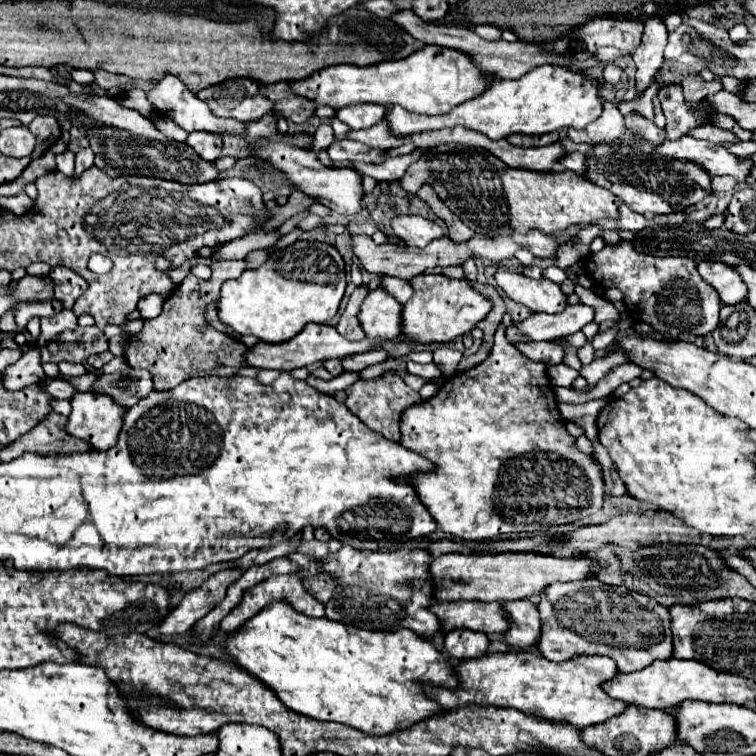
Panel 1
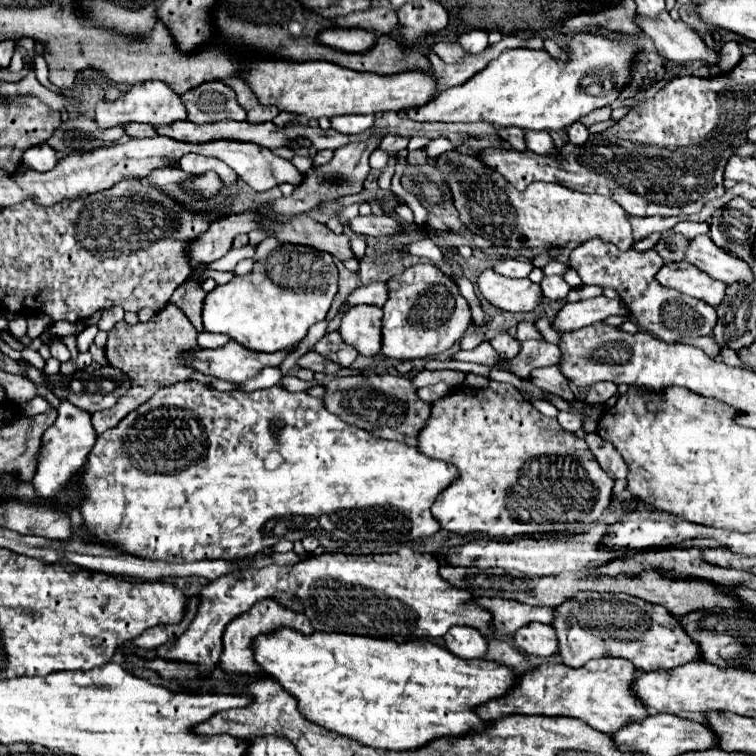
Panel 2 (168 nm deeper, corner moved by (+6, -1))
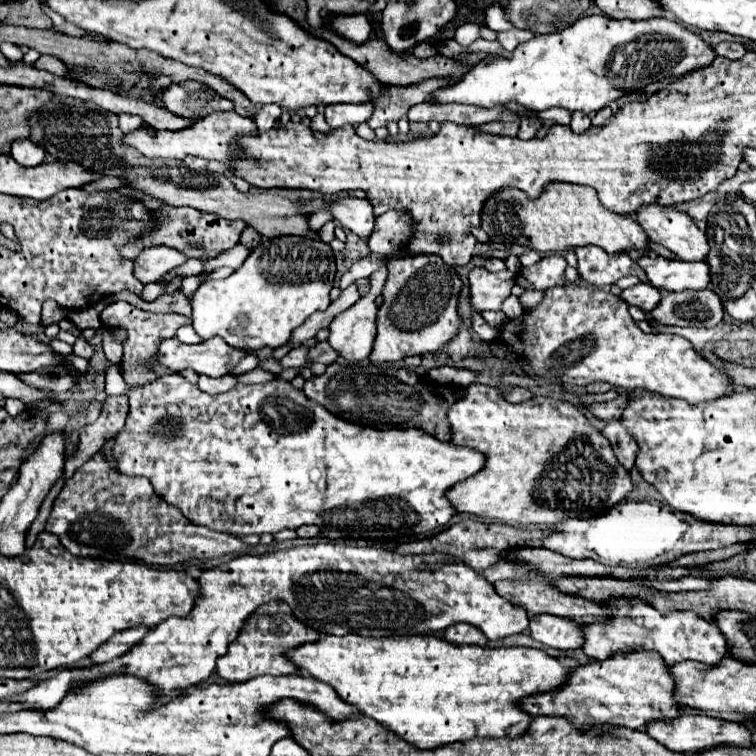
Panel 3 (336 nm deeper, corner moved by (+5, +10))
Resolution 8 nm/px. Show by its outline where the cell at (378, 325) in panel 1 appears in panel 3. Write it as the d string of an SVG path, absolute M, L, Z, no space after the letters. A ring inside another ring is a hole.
M382 267L374 272L369 277L371 284L369 294L365 298L359 298L351 308L347 308L339 316L335 316L333 322L329 324L329 338L327 338L327 342L331 344L331 348L335 348L335 352L339 352L341 358L351 360L351 362L361 362L361 360L369 358L371 348L373 348L373 340L375 340L375 318L377 318L375 299L382 293L387 276L388 270L386 267Z

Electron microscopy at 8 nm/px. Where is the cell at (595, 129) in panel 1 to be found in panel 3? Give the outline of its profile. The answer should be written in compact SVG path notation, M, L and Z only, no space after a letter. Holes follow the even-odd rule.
M573 112L573 118L571 118L571 130L573 132L579 132L579 134L583 134L585 130L589 130L589 126L591 126L591 118L587 116L587 114L583 114L583 112Z

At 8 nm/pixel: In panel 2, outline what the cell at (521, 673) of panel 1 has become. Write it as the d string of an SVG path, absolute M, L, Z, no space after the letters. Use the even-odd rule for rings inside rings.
M602 657L588 661L584 667L568 667L564 663L544 663L530 671L518 675L518 687L510 691L510 695L502 695L502 699L494 699L490 703L474 707L480 719L492 721L502 715L522 713L522 715L564 715L582 719L586 725L594 727L602 733L616 733L622 725L632 721L642 721L648 711L640 703L640 699L630 691L630 681L634 679L634 665L626 659Z

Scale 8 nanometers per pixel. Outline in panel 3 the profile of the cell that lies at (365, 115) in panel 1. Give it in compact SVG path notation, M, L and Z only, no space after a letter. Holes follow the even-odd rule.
M331 104L325 108L325 120L331 128L341 128L345 124L359 126L367 122L373 112L373 104Z

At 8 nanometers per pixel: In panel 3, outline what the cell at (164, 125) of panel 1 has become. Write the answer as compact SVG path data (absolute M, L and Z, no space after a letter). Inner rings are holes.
M119 114L119 128L127 134L127 132L133 132L137 128L141 128L143 120L139 116L131 116L131 114Z

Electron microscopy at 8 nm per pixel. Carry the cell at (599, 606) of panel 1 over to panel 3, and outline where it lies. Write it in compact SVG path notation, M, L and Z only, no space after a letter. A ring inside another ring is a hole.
M609 600L607 604L611 604L613 610L617 610L611 620L583 626L583 652L593 660L607 660L617 652L657 650L667 664L695 660L707 666L715 666L723 656L727 656L727 640L717 628L717 624L703 620L695 612L661 614L643 600Z

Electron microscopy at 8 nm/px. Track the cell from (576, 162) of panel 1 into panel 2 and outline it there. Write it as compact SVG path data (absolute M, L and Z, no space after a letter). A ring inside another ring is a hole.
M526 131L526 143L528 149L534 153L542 153L542 155L554 155L554 141L546 131Z

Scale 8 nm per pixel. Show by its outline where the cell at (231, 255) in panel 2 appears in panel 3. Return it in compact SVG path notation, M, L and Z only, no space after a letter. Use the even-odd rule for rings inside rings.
M162 279L146 284L143 289L143 294L139 294L139 298L143 298L145 302L151 302L151 300L155 300L157 296L161 295L161 292L164 292L167 285L168 283Z

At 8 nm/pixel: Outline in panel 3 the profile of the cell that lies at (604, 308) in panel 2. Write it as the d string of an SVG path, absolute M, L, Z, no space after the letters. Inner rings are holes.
M637 284L637 286L623 290L621 300L625 300L629 306L641 308L643 312L651 312L661 302L661 296L659 296L657 288L653 288L649 284Z

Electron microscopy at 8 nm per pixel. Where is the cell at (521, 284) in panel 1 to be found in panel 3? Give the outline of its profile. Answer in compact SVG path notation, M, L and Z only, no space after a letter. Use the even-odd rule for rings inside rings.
M473 268L469 272L469 304L471 304L471 308L475 308L477 312L499 310L501 308L501 302L511 294L513 284L515 284L515 274L509 272L509 270L491 274L485 268Z

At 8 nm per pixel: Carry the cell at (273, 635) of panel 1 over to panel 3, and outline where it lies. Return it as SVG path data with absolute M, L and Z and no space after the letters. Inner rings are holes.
M357 634L325 636L315 644L303 644L303 648L291 650L287 656L299 664L303 676L313 676L333 686L341 700L357 706L365 716L375 718L379 724L387 726L405 742L421 750L431 750L453 742L467 742L475 736L523 736L531 724L531 716L521 708L521 700L561 688L571 674L571 668L563 666L557 658L543 650L457 646L429 634L401 638L363 638Z

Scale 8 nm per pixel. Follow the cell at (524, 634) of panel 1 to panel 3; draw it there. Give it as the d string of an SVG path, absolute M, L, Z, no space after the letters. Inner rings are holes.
M533 616L529 624L531 636L539 642L543 642L549 648L557 650L575 650L583 646L583 630L581 624L575 624L571 620L563 620L559 616Z

